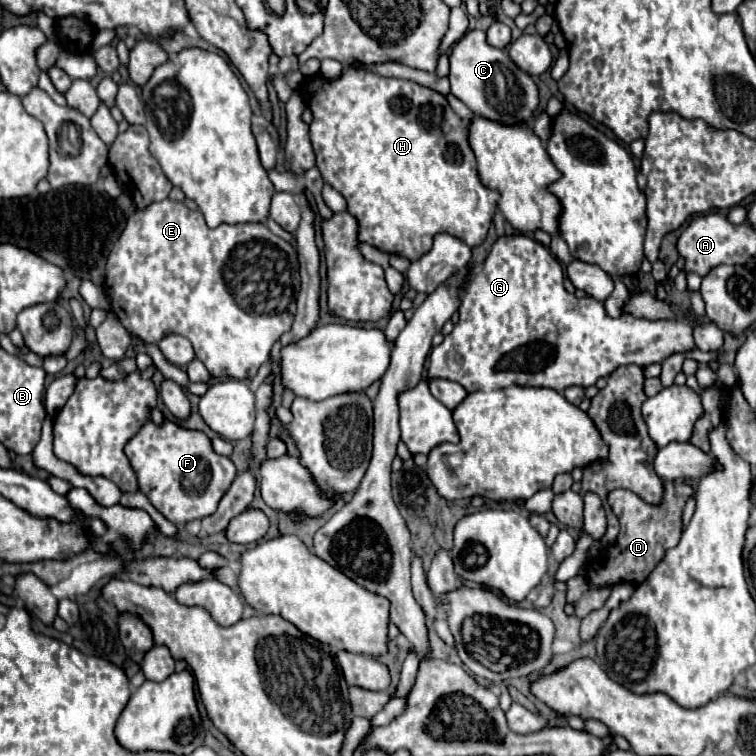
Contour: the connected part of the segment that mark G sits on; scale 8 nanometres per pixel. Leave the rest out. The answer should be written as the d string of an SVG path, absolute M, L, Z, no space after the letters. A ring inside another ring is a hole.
M525 235L499 237L485 263L473 273L469 287L461 299L459 321L449 335L445 335L439 347L429 355L429 377L441 377L465 387L467 393L491 391L509 385L519 387L545 387L563 393L567 387L589 387L597 379L607 377L615 367L661 363L673 353L693 351L693 327L681 321L647 321L633 315L621 315L617 319L605 313L605 307L597 299L577 299L563 287L563 269L557 257L535 239Z

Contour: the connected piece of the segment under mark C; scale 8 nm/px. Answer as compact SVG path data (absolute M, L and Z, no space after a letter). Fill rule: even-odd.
M467 31L453 47L453 53L449 57L451 61L451 71L449 71L449 81L451 81L451 93L463 101L475 115L479 117L485 117L489 121L495 121L495 123L503 123L507 127L513 127L513 125L529 125L537 107L539 107L539 89L535 85L535 81L523 73L511 59L509 55L503 51L503 49L497 49L497 47L491 47L487 43L487 35L485 31Z

